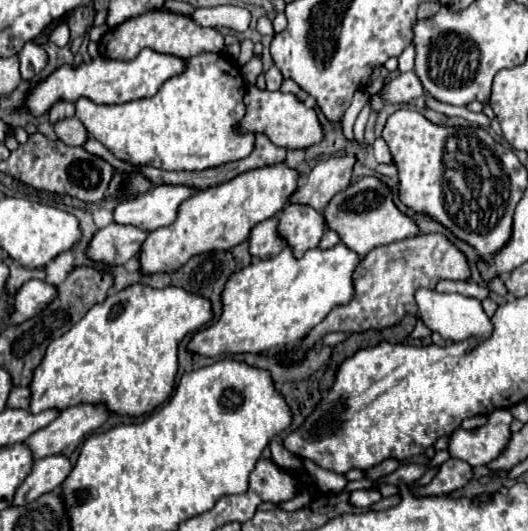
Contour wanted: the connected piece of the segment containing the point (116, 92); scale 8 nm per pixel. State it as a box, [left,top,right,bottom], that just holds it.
[27,48,187,116]

